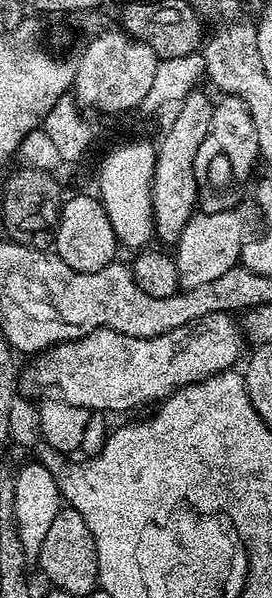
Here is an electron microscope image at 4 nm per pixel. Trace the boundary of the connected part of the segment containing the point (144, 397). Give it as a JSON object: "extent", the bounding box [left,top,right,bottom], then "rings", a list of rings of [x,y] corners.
{"extent":[26,313,244,411],"rings":[[[216,313],[195,323],[180,325],[180,329],[172,329],[168,333],[160,333],[156,337],[128,337],[122,333],[101,329],[88,333],[79,339],[67,343],[58,343],[48,351],[33,356],[30,368],[26,375],[30,383],[40,390],[46,391],[49,387],[58,387],[57,398],[64,400],[68,405],[82,407],[85,411],[130,411],[133,407],[142,407],[145,403],[157,404],[159,401],[173,395],[181,387],[189,383],[199,383],[208,377],[217,375],[220,371],[231,370],[242,351],[244,332],[239,320],[230,313]]]}

